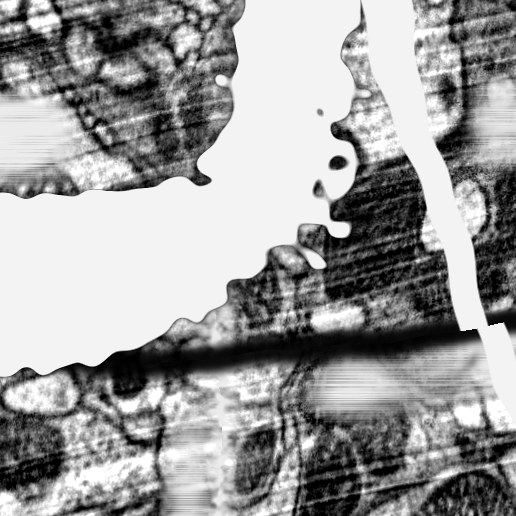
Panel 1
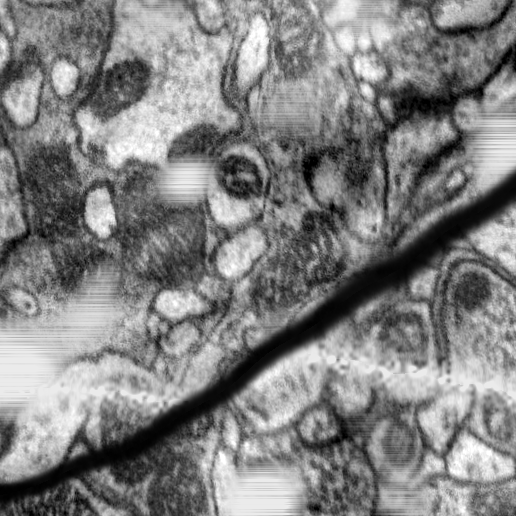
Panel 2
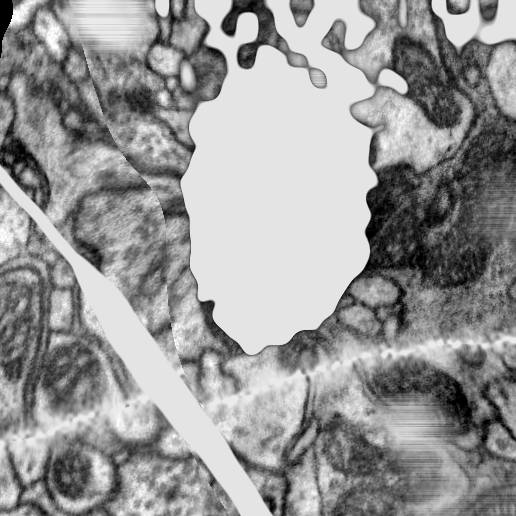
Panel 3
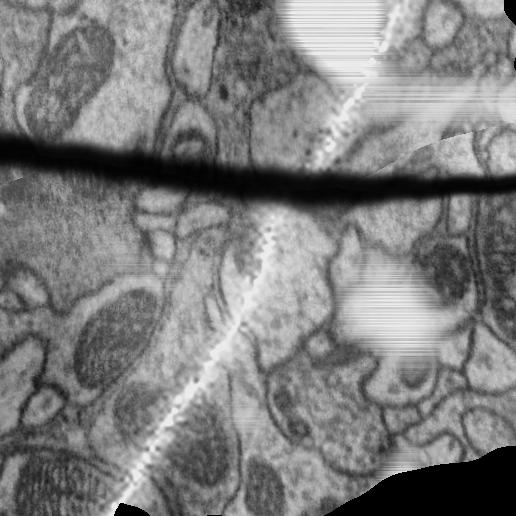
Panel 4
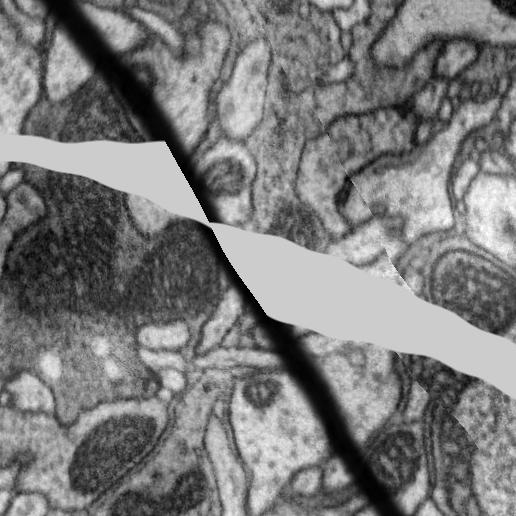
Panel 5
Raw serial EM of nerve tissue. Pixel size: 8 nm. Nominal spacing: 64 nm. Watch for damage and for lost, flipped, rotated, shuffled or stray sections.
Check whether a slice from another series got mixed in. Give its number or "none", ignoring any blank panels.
none

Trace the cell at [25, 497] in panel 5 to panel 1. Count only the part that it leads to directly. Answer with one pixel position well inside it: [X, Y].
[464, 403]

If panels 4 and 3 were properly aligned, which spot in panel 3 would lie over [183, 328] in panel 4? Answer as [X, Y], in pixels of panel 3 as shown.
[355, 407]

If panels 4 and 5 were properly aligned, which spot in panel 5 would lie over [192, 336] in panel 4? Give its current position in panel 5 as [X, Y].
[199, 446]

